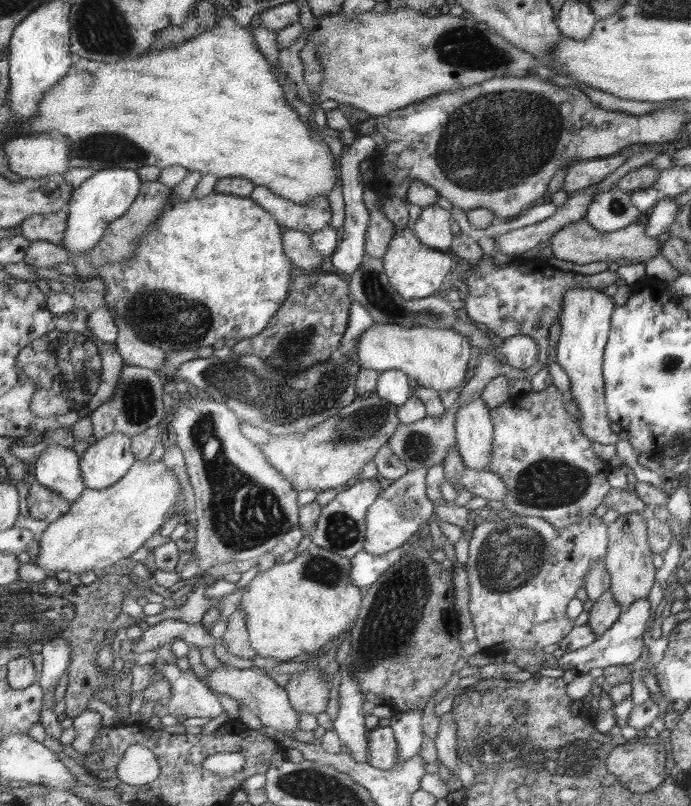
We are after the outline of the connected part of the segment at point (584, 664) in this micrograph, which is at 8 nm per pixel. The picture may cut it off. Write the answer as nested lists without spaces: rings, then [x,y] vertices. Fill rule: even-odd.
[[[648,598],[640,599],[626,608],[623,608],[622,614],[612,626],[596,639],[596,642],[587,647],[566,651],[556,662],[554,668],[562,670],[572,669],[576,675],[589,674],[592,668],[632,666],[640,658],[643,644],[642,636],[646,628],[647,620],[651,616],[651,603]]]

